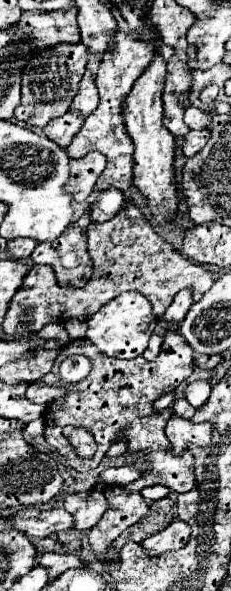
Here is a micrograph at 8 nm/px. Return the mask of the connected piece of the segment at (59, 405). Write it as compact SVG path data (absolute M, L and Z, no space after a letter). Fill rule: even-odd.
M167 330L165 338L163 338L163 350L157 356L157 360L153 360L153 362L149 362L145 358L117 360L117 358L111 358L111 356L103 354L101 350L97 350L97 346L93 346L93 342L89 342L87 338L71 340L57 356L53 370L45 378L41 378L47 384L67 388L67 396L53 400L43 414L43 418L47 422L45 438L61 456L67 458L69 468L73 468L77 472L87 472L101 464L105 452L117 440L117 434L125 432L125 436L129 440L129 456L137 460L137 466L141 466L141 468L149 466L149 470L145 470L139 480L129 484L129 492L131 490L139 492L145 486L155 486L155 484L165 484L167 488L171 488L175 492L189 492L195 486L193 454L185 452L181 456L173 456L171 442L165 436L165 422L171 418L173 412L167 408L165 412L159 414L153 410L153 402L159 396L173 392L183 380L187 380L191 376L191 372L193 372L193 348L185 342L185 338L177 330ZM73 354L87 356L91 360L91 372L81 382L67 384L59 376L59 366L67 356L73 356ZM69 424L75 428L85 428L87 432L91 432L95 436L97 452L93 458L87 458L87 460L73 458L73 446L63 436L63 426L69 426Z

